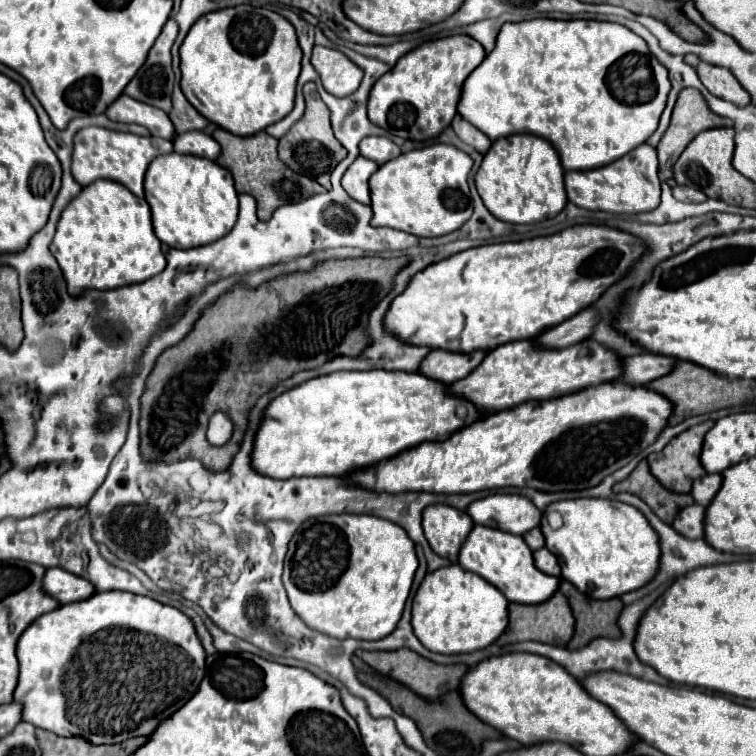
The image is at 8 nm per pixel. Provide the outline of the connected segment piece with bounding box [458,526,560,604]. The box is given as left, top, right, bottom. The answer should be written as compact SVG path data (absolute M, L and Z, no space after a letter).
M486 526L472 528L464 546L460 548L458 564L464 570L482 576L490 584L494 584L510 602L518 604L544 604L544 600L550 600L560 588L560 578L548 576L534 566L532 550L526 546L522 536L514 536Z

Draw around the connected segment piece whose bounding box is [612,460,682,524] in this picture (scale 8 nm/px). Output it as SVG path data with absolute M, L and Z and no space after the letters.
M642 460L628 478L614 484L612 490L616 494L630 492L630 494L640 496L656 512L656 516L660 516L660 520L664 520L666 524L672 524L676 512L682 508L676 500L672 500L672 492L662 488L662 484L650 474L646 460Z

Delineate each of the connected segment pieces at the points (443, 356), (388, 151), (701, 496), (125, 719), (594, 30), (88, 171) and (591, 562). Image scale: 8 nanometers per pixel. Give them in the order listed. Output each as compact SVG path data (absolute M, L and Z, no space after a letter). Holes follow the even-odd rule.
M432 350L422 362L418 372L430 380L438 380L442 384L454 384L456 380L468 376L486 356L486 352L472 354L454 354L444 350Z
M368 136L360 142L360 156L376 162L378 166L394 160L400 156L400 148L390 138Z
M706 474L698 480L694 480L692 484L692 498L696 504L708 506L712 502L712 498L716 496L716 492L720 490L722 484L722 476L720 474Z
M96 592L90 598L82 602L70 602L64 606L58 606L56 610L36 618L20 636L16 644L16 656L20 662L20 676L18 676L18 686L14 690L14 702L22 704L22 720L34 724L36 728L54 732L58 736L78 736L84 738L90 744L118 744L134 736L150 736L154 728L174 714L190 696L196 692L200 680L204 678L206 664L204 664L204 648L196 636L192 620L182 614L180 610L160 604L154 598L148 596L138 596L138 594L128 594L128 592Z
M534 18L502 26L496 48L464 84L458 114L492 140L510 134L540 136L556 148L564 170L592 170L622 158L650 138L658 128L668 92L666 68L626 26L598 20Z
M90 126L90 128L82 128L74 136L72 174L74 174L74 180L82 186L88 186L100 178L108 178L108 180L124 184L138 198L144 198L144 174L150 162L160 154L170 154L172 150L174 150L172 140L154 138L154 136L142 138L128 132L114 132L108 128Z
M606 498L560 500L548 506L542 516L540 530L544 532L546 548L560 562L562 578L592 598L608 600L634 592L646 586L658 574L658 536L652 532L648 520L644 520L644 514L630 504ZM548 512L560 512L564 524L558 530L550 528L546 520Z

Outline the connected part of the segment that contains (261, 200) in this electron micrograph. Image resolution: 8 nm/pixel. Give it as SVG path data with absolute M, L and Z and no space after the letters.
M216 128L212 136L222 146L222 152L220 152L216 162L222 168L232 172L238 192L244 192L244 194L250 194L250 196L256 198L256 202L258 202L258 220L262 220L262 222L270 220L272 212L276 208L284 206L284 204L300 202L300 200L304 200L308 196L326 192L316 180L312 180L308 176L302 176L302 174L296 174L294 170L290 170L278 158L278 152L276 152L278 140L272 138L266 132L258 132L254 136L244 136L242 138L242 136L234 136L234 134L230 134L230 132L222 130L222 128Z

